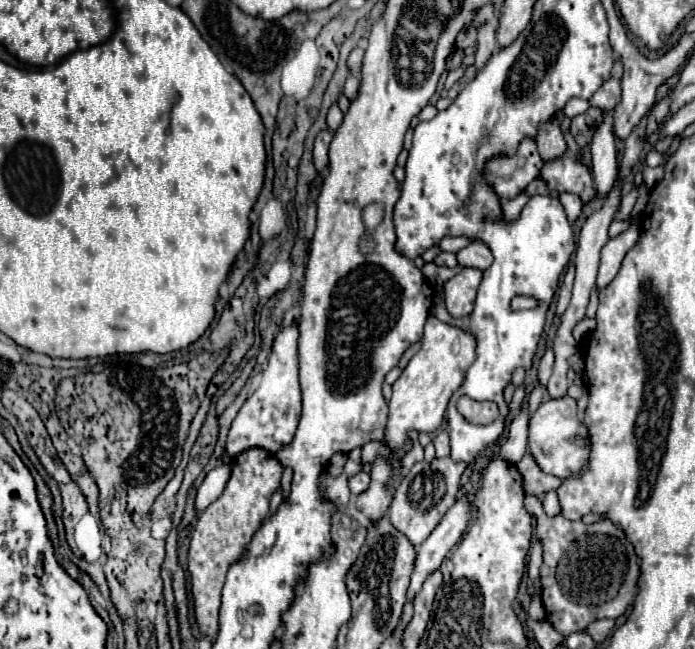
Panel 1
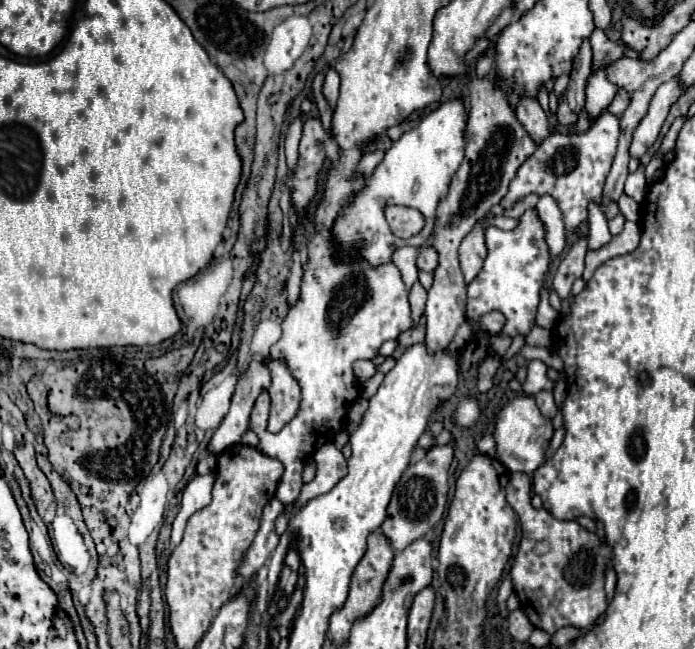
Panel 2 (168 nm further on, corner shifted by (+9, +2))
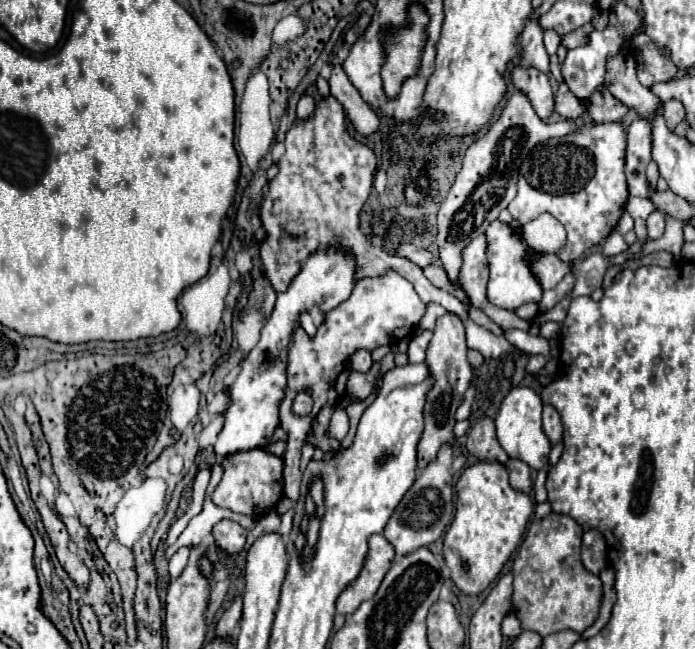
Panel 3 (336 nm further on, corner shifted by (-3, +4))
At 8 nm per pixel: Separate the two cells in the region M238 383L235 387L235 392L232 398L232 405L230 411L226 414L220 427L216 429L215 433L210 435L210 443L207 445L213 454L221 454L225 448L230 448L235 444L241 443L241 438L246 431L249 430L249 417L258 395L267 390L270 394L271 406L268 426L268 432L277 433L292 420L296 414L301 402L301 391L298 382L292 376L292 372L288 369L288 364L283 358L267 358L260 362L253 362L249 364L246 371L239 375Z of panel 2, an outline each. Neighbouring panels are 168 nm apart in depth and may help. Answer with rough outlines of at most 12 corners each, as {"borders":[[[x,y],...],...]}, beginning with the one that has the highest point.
{"borders":[[[283,358],[265,359],[272,403],[266,430],[296,414],[301,391]],[[265,360],[237,381],[230,411],[207,446],[219,455],[241,443],[256,398],[271,383]]]}

